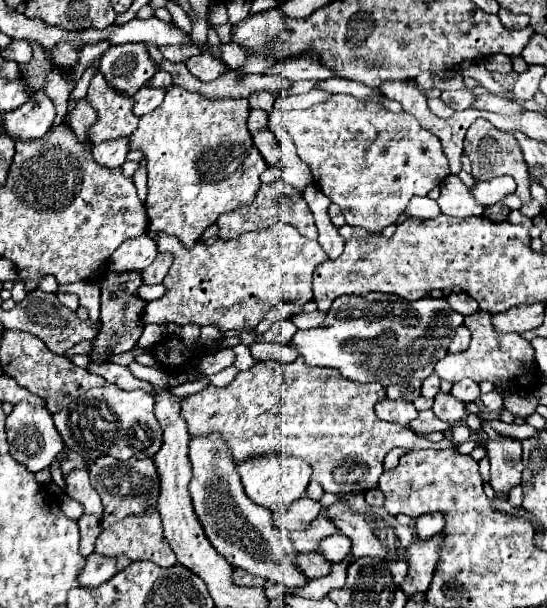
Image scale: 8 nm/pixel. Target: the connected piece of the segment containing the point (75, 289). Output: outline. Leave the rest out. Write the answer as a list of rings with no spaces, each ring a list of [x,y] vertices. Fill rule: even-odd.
[[[75,282],[58,286],[58,292],[76,294],[79,304],[88,310],[89,319],[95,324],[100,316],[100,288],[97,283]]]

